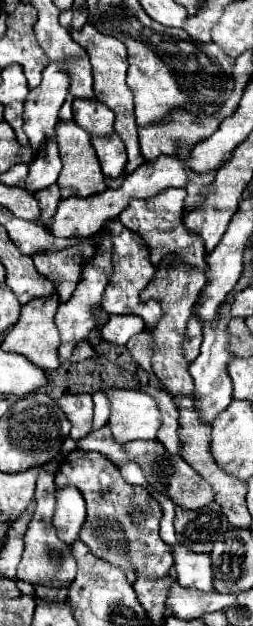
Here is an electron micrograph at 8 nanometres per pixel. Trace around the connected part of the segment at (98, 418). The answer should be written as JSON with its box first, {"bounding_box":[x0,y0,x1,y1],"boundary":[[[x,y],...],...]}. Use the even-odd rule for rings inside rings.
{"bounding_box":[92,391,110,429],"boundary":[[[96,391],[92,397],[94,397],[94,429],[100,429],[100,425],[104,425],[104,421],[108,421],[110,417],[110,403],[104,391]]]}

